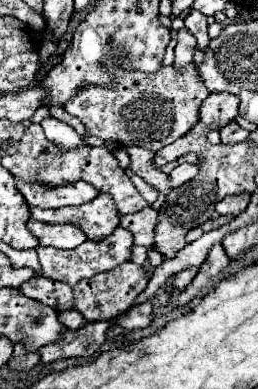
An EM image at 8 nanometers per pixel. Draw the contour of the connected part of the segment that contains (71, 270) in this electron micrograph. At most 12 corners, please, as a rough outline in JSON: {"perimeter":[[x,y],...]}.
{"perimeter":[[117,226],[73,250],[37,246],[45,278],[75,286],[131,256]]}

